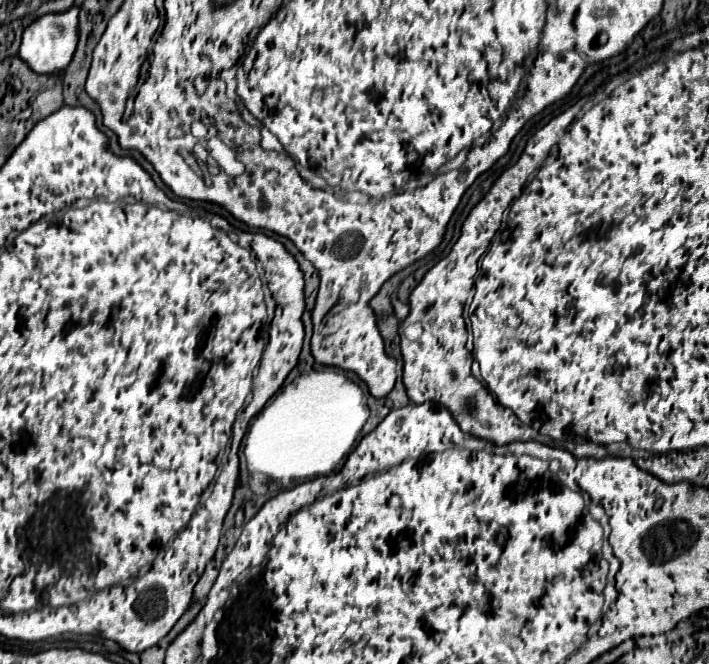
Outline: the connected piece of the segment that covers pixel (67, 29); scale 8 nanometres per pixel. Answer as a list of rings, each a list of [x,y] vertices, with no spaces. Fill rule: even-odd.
[[[70,8],[58,14],[46,14],[34,20],[22,34],[20,58],[36,72],[36,74],[52,74],[64,70],[72,60],[78,42],[78,8]]]

